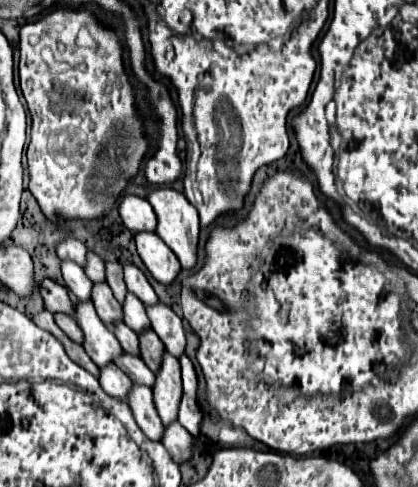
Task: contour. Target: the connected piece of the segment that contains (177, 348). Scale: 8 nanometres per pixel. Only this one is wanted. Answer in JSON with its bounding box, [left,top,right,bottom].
[147,304,187,358]

